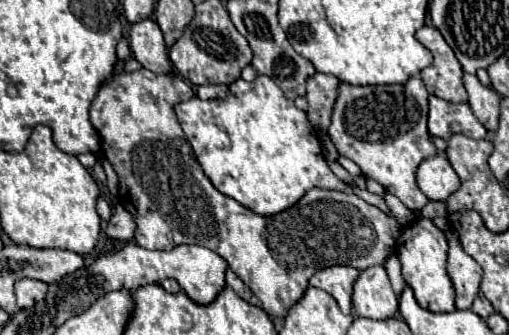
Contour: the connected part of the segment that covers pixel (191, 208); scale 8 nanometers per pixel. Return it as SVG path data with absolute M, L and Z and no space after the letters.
M140 68L130 74L114 74L106 80L90 106L90 122L102 140L102 152L120 178L120 204L136 216L134 238L138 246L146 250L170 250L178 244L200 244L214 250L260 298L262 308L280 318L302 298L310 276L320 268L334 264L346 266L350 262L356 270L364 270L380 264L380 258L388 258L394 252L400 224L352 192L312 188L296 206L276 216L258 216L234 198L218 192L196 162L192 146L186 142L184 130L174 114L174 104L192 96L194 92L182 76L158 76Z

